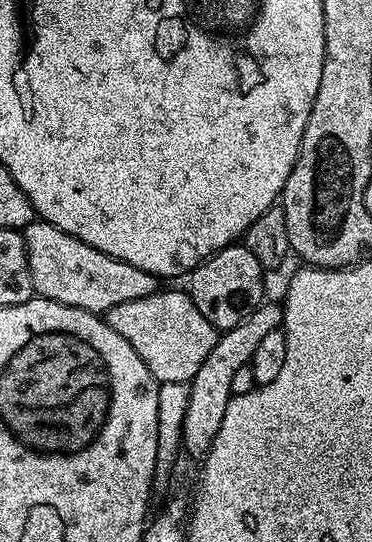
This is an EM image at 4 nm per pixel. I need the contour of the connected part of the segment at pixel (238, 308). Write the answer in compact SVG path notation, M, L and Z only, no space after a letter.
M241 243L232 244L229 248L219 250L215 256L209 256L189 273L188 291L196 310L208 318L215 330L237 328L263 303L262 276L264 270L256 258L252 258L250 251Z

